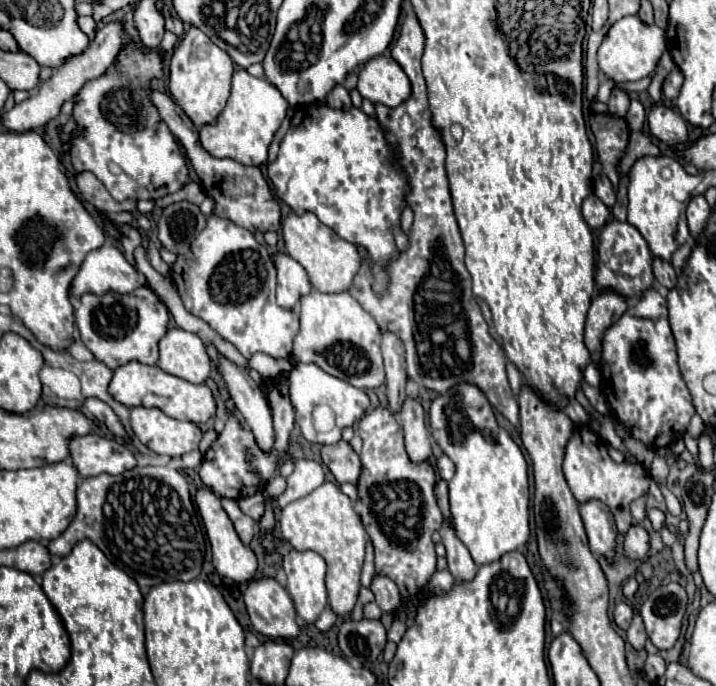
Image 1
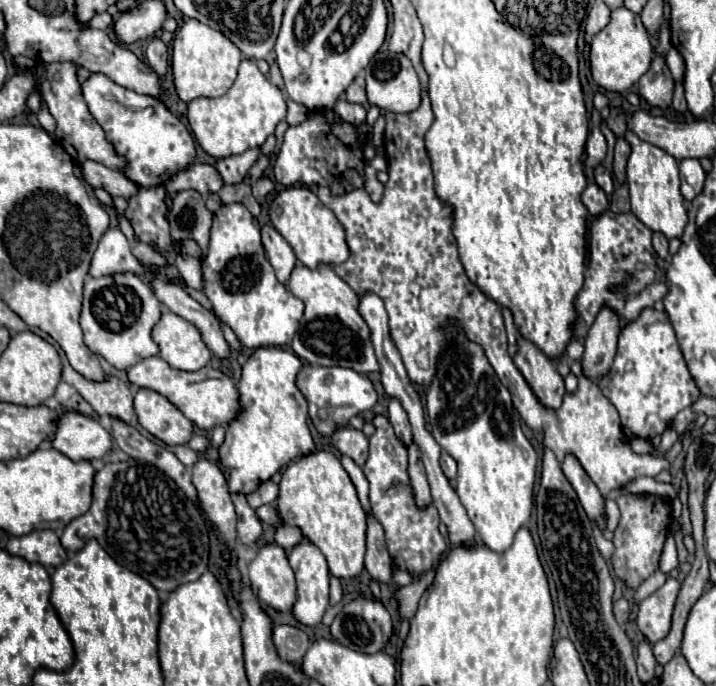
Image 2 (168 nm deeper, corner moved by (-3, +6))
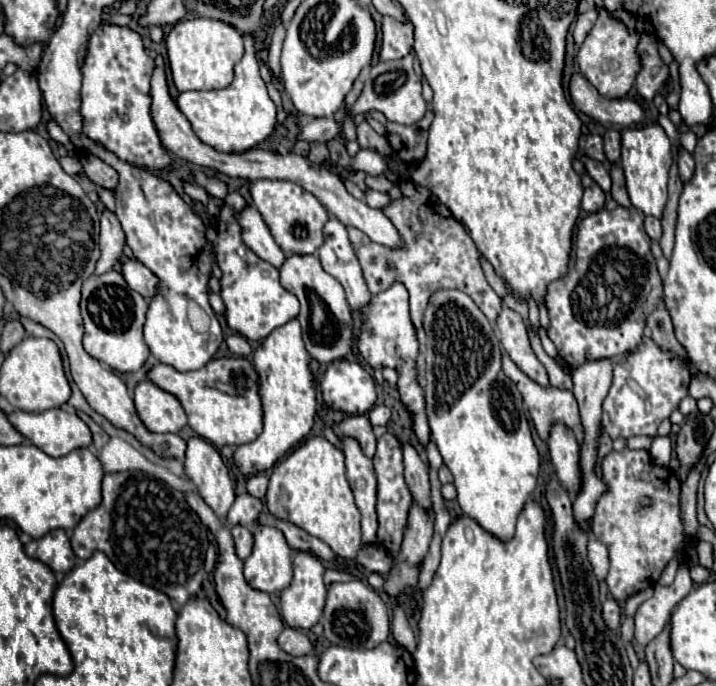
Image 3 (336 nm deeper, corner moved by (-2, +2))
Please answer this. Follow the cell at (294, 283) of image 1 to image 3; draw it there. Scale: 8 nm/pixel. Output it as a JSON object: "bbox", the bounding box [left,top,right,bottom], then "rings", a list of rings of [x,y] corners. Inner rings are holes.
{"bbox":[239,209,285,267],"rings":[[[243,209],[239,213],[239,223],[243,227],[243,241],[245,245],[263,261],[269,261],[273,267],[281,267],[285,263],[285,253],[283,249],[275,243],[267,223],[263,221],[263,217],[259,215],[257,209]]]}

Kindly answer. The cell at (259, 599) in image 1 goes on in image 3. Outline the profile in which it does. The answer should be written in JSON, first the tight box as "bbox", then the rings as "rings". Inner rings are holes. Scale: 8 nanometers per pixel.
{"bbox":[245,525,291,593],"rings":[[[259,525],[253,553],[245,559],[247,583],[263,593],[281,593],[291,585],[291,553],[279,529]]]}

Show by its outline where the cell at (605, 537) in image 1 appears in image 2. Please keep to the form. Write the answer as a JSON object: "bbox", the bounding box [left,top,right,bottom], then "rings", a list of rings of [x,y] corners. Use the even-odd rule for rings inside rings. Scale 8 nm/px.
{"bbox":[562,455,606,529],"rings":[[[566,455],[562,461],[562,471],[566,475],[566,479],[570,481],[570,485],[574,487],[574,491],[578,493],[578,499],[584,507],[584,511],[588,513],[590,519],[594,519],[600,529],[606,527],[604,523],[604,499],[598,491],[598,487],[592,483],[592,479],[586,475],[586,471],[580,467],[580,461],[574,455]]]}

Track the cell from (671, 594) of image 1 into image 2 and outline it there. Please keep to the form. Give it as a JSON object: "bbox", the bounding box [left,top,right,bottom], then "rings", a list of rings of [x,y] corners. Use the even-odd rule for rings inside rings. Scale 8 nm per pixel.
{"bbox":[636,577,680,645],"rings":[[[668,577],[666,583],[656,593],[646,597],[638,605],[636,623],[638,623],[638,629],[644,633],[644,637],[648,639],[648,643],[654,645],[656,641],[668,635],[678,591],[680,591],[680,581],[674,577]]]}

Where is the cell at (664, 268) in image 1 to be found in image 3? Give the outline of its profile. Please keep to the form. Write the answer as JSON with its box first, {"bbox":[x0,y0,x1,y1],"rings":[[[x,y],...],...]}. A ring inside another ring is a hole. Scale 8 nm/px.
{"bbox":[645,217,661,239],"rings":[[[645,217],[645,231],[651,239],[661,239],[661,221],[655,217]]]}

